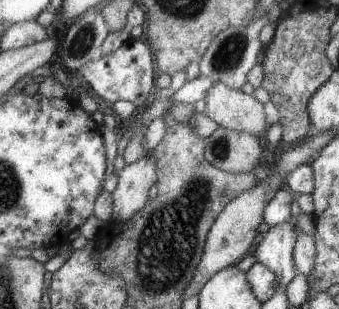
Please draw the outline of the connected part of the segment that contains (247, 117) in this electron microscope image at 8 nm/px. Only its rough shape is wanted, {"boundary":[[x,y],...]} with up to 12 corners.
{"boundary":[[214,82],[203,114],[218,127],[258,137],[267,126],[252,94]]}

